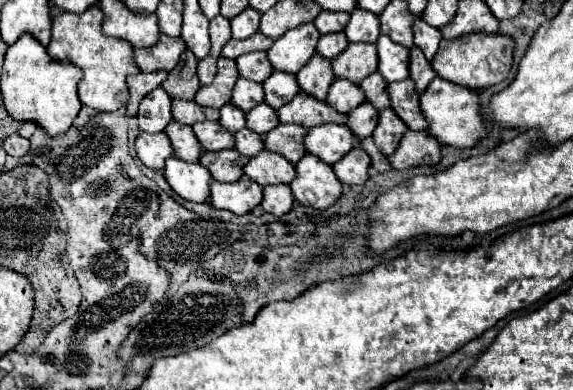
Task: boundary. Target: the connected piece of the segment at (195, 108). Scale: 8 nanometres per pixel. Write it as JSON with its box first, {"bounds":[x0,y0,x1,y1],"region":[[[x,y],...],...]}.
{"bounds":[172,99,218,125],"region":[[[172,99],[172,117],[178,123],[184,125],[194,125],[196,121],[204,121],[204,119],[218,119],[218,109],[210,109],[210,107],[200,107],[194,101],[184,101],[184,99]]]}

